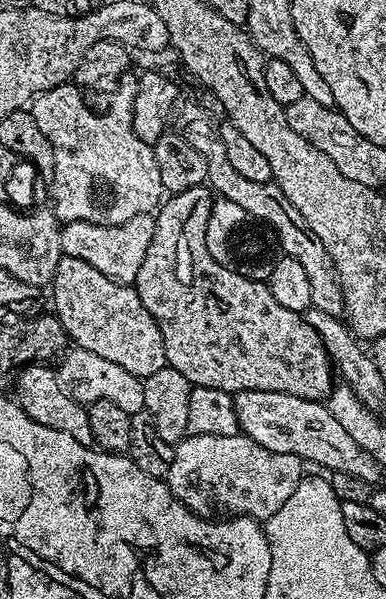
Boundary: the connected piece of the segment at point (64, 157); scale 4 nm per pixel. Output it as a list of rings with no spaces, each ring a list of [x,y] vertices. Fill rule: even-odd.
[[[67,83],[65,85],[57,85],[48,91],[44,91],[39,97],[35,97],[28,106],[32,119],[36,119],[36,127],[40,127],[40,131],[44,131],[44,139],[48,139],[48,143],[52,143],[52,151],[56,155],[54,179],[52,182],[52,188],[54,188],[54,205],[52,204],[52,212],[54,216],[62,223],[67,221],[83,221],[84,223],[96,223],[97,225],[119,225],[120,223],[128,223],[128,219],[136,219],[136,215],[144,215],[145,213],[153,214],[155,210],[159,208],[160,202],[164,197],[164,190],[160,183],[160,167],[156,167],[154,146],[144,143],[144,139],[140,139],[140,135],[136,135],[136,131],[125,116],[101,117],[100,114],[93,113],[93,111],[86,106],[85,99],[87,100],[83,90],[79,89],[78,86],[73,83]]]

